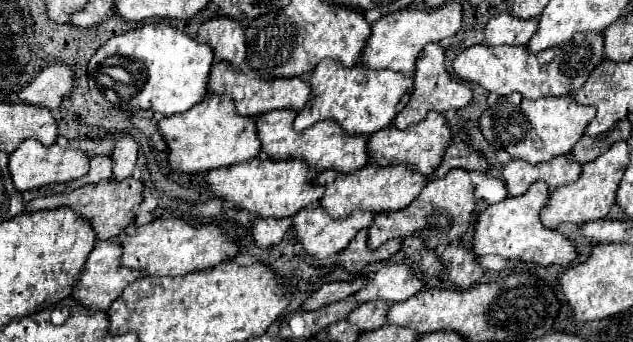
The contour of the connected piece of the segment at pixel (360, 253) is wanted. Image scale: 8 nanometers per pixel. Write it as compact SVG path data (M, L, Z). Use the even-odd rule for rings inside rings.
M363 229L363 231L347 245L347 249L343 249L343 251L339 253L345 271L357 273L357 271L361 271L365 265L383 259L383 257L379 255L379 251L371 251L371 249L367 247L367 239L369 239L369 233Z

